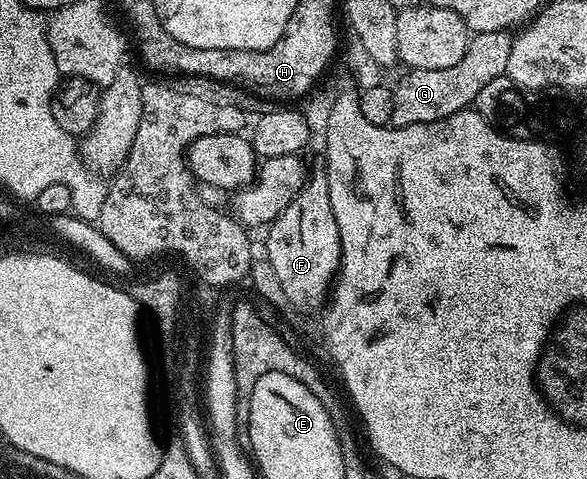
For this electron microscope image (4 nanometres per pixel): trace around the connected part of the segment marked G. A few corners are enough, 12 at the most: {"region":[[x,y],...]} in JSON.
{"region":[[477,33],[442,71],[404,71],[391,124],[425,125],[475,106],[507,74],[513,34]]}

